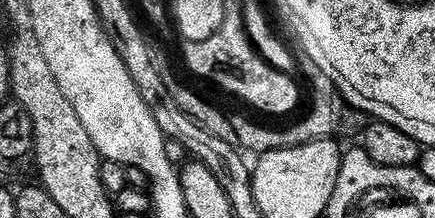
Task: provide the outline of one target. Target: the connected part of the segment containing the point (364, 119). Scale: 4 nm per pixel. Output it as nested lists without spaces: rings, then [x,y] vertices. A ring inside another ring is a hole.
[[[297,50],[295,52],[295,62],[298,64],[298,71],[301,71],[308,78],[308,83],[312,86],[310,102],[314,104],[316,111],[306,111],[303,116],[304,119],[298,120],[293,127],[288,127],[285,131],[271,131],[268,127],[255,127],[248,119],[233,118],[234,134],[238,137],[239,146],[245,152],[263,153],[283,147],[293,147],[311,139],[341,137],[340,135],[354,135],[356,137],[370,122],[369,116],[365,115],[363,111],[348,105],[348,102],[340,95],[340,91],[330,81],[330,77],[326,77],[326,73],[322,73],[322,69],[318,69],[318,65],[314,65],[314,61],[307,50]]]

